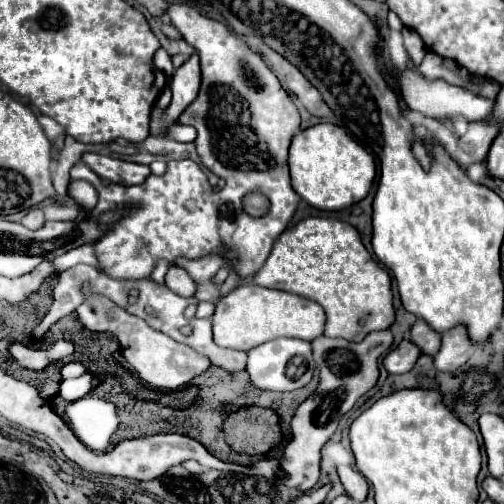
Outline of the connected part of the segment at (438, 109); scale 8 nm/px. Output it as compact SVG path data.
M402 72L400 78L398 78L398 84L400 84L400 90L402 90L406 104L412 110L418 110L418 112L422 112L424 116L430 116L430 118L446 118L446 116L452 116L452 114L462 114L470 122L474 122L474 120L488 118L490 110L494 106L494 100L474 96L474 94L470 94L470 92L458 88L458 86L450 86L446 82L438 82L438 80L430 82L426 78L422 78L418 72Z

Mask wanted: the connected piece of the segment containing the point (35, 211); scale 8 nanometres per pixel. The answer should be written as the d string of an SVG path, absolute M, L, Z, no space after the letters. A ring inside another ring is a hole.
M32 208L32 210L20 220L20 224L24 224L24 226L30 228L30 230L38 230L38 228L44 224L44 214L42 214L42 210L40 210L40 208Z

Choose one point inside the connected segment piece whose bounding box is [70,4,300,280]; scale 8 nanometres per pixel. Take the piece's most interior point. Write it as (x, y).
(251, 118)

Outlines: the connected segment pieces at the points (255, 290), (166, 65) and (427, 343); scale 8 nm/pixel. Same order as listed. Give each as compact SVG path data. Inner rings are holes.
M244 284L234 288L224 298L220 298L220 302L216 304L216 312L212 316L212 332L214 332L214 342L218 342L218 346L248 352L254 346L260 346L262 342L282 336L302 338L306 342L312 342L314 338L324 334L324 320L326 318L322 306L312 300L282 290Z
M162 48L156 52L154 62L156 62L156 68L158 68L158 70L166 72L166 76L172 76L172 72L174 72L174 68L172 68L172 60L170 60L170 56L168 56Z
M418 318L418 320L414 322L414 326L410 328L410 340L412 340L424 354L434 356L434 354L438 352L438 348L440 348L442 336L440 336L436 330L432 330L422 318Z

